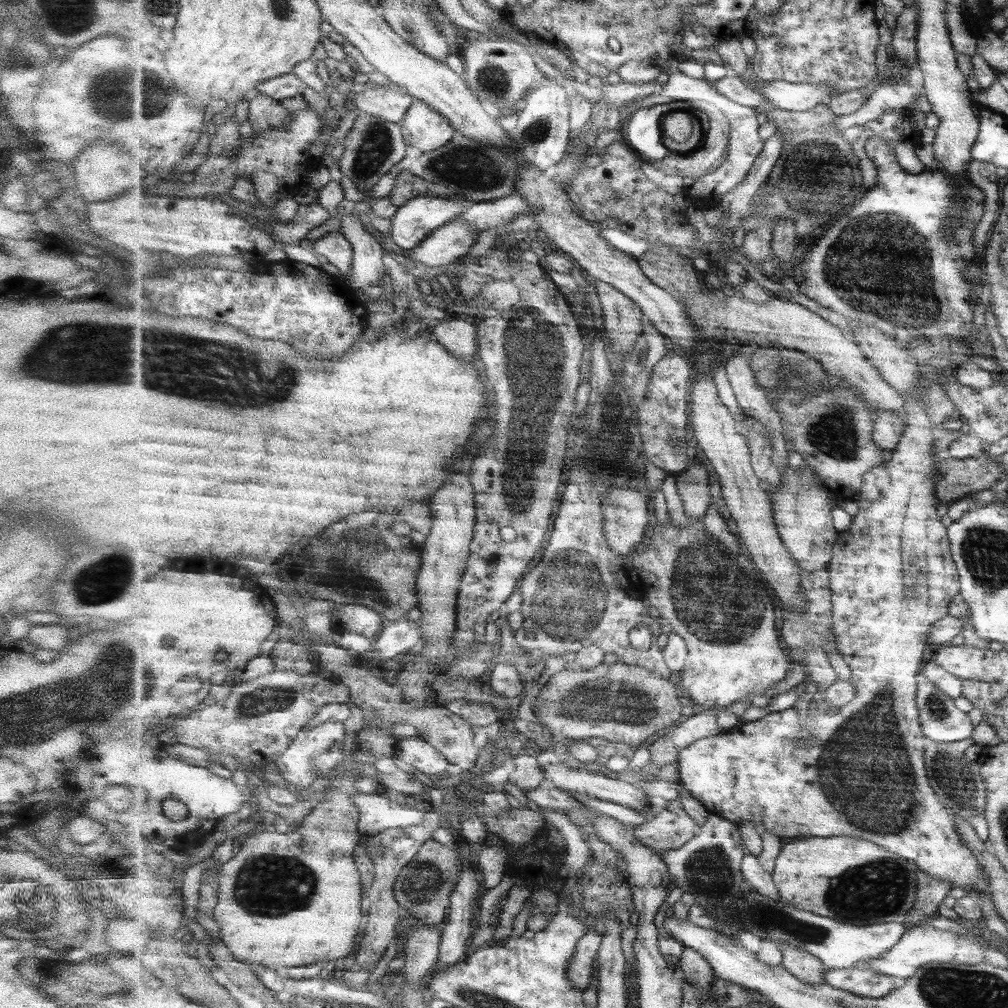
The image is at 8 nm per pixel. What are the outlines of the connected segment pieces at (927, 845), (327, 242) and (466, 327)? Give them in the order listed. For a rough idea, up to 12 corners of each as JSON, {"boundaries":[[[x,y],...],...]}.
{"boundaries":[[[933,423],[865,473],[827,568],[844,707],[681,749],[710,814],[853,834],[954,887],[918,676],[960,593]],[[339,230],[313,243],[348,282],[354,248]],[[462,319],[441,320],[433,335],[455,358],[473,361],[478,330]]]}

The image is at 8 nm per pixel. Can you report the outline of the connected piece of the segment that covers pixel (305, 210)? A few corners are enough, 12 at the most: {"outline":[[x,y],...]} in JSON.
{"outline":[[315,201],[287,224],[272,225],[283,245],[299,246],[331,214]]}

